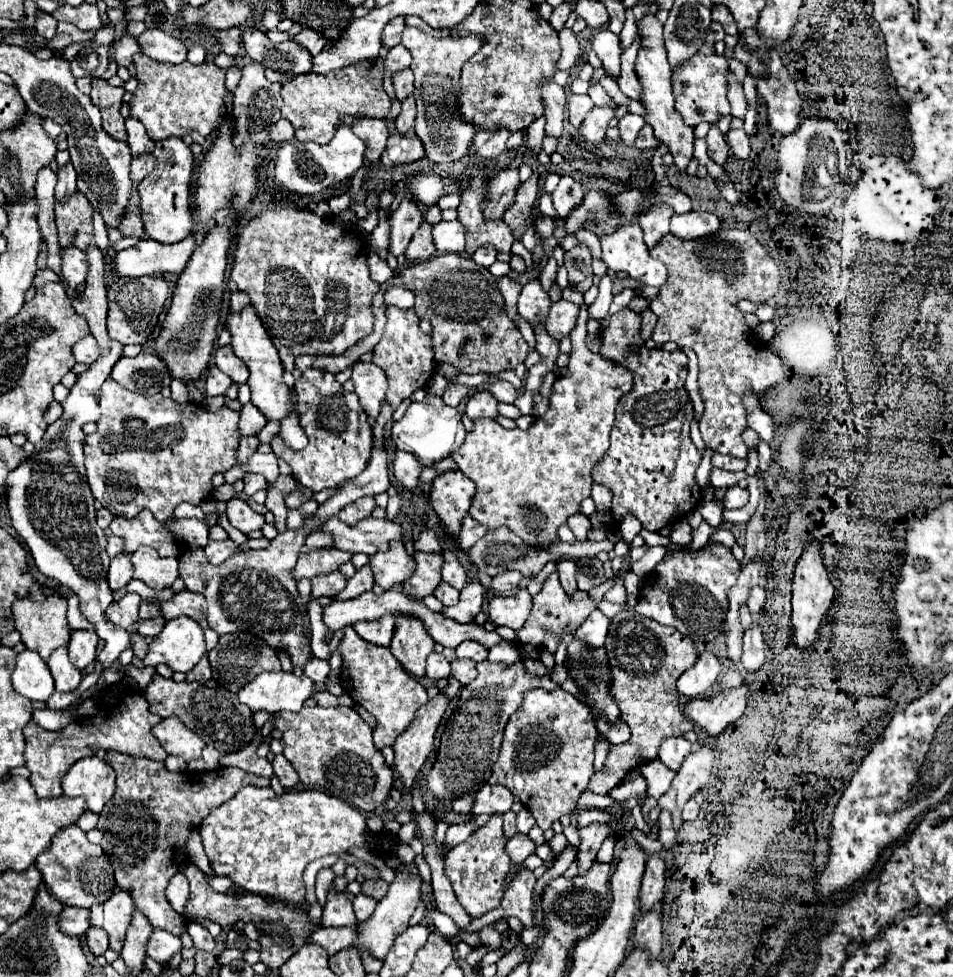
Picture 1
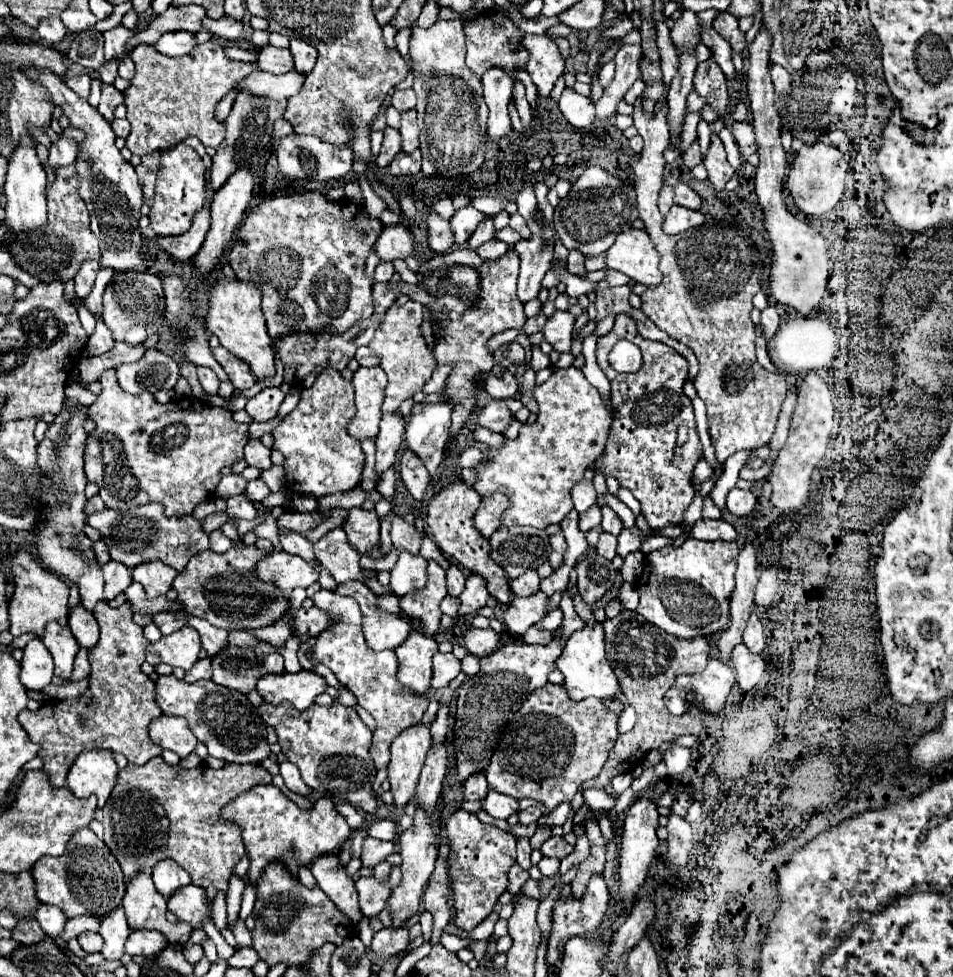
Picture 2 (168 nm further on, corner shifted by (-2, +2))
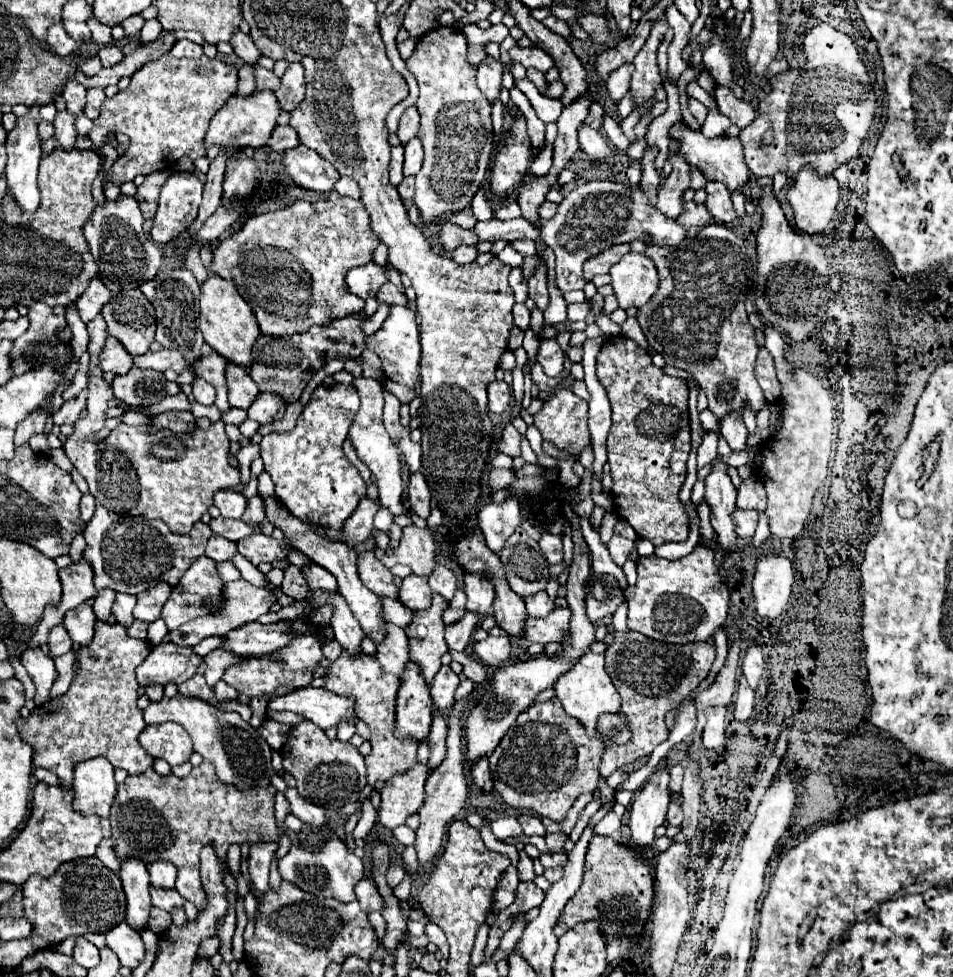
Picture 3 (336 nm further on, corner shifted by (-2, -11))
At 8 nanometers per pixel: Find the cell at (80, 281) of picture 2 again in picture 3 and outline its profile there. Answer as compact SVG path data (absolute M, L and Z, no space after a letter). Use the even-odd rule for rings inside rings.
M94 278L90 282L90 286L86 288L86 292L78 298L76 308L80 312L82 322L90 322L98 316L98 312L102 310L102 306L110 300L110 290L102 284L102 280Z

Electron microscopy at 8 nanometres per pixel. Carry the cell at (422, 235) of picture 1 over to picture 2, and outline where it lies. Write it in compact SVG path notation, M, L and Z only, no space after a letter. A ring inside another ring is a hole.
M432 211L428 215L428 247L434 253L446 253L452 245L454 239L450 235L450 223Z

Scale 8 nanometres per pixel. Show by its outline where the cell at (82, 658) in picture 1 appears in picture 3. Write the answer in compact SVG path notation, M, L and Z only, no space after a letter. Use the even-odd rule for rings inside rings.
M80 604L78 608L72 608L64 616L64 628L68 630L70 638L78 644L88 644L94 636L94 624L96 616L92 612L92 606Z

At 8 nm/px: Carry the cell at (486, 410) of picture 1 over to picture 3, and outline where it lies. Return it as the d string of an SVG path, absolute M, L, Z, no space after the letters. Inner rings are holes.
M506 424L504 428L504 434L502 434L502 440L498 444L498 450L502 454L508 454L508 456L520 456L520 440L522 436L518 434L518 430L512 426L512 424Z

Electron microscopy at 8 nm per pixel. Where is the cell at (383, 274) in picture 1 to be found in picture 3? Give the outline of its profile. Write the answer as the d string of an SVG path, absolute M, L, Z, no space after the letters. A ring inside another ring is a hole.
M386 282L378 290L376 300L378 300L378 304L402 304L402 306L406 306L406 302L408 302L408 298L400 292L400 288L394 286L394 284L390 284L390 282Z

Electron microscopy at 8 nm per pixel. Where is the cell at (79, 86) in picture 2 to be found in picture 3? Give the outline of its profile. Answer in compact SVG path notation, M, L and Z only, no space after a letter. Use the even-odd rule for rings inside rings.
M70 80L62 92L64 100L66 100L66 110L72 114L82 114L82 108L86 104L86 88L74 80Z

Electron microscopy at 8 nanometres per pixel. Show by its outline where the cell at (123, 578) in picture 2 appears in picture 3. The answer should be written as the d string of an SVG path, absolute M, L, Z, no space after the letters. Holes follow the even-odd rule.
M110 588L102 590L98 596L96 596L96 602L94 602L94 614L98 620L106 622L108 616L110 616L110 610L112 610L112 604L114 604L114 592L110 592Z

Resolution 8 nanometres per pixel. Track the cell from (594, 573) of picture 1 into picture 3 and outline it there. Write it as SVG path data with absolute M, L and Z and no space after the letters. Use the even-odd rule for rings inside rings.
M590 574L586 584L586 614L590 622L602 620L604 616L612 616L616 608L624 602L624 592L618 580L612 574Z

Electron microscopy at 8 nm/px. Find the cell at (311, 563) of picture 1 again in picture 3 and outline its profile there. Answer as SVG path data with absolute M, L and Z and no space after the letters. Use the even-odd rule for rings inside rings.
M246 580L226 582L222 588L222 596L224 596L224 600L222 600L218 612L214 612L212 616L200 616L200 618L190 620L188 624L182 624L178 630L168 634L170 640L178 646L194 646L208 636L224 636L226 632L230 632L242 624L254 622L262 614L268 614L270 606L276 602L276 596L270 592L270 588L256 588L256 586L248 584Z

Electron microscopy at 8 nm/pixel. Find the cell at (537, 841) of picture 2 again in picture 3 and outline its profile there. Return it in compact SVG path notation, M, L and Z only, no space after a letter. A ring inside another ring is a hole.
M556 832L556 834L548 834L546 836L546 844L548 844L548 848L552 850L552 852L558 852L558 850L562 850L564 848L564 842L566 842L566 834L564 832Z

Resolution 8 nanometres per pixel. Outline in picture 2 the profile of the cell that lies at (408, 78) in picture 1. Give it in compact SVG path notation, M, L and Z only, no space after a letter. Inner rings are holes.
M398 89L392 95L392 107L396 107L398 111L416 107L416 93L414 93L414 89Z

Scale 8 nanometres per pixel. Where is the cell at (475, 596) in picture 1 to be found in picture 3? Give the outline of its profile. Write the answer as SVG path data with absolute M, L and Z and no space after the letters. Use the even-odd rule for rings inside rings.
M466 572L464 574L464 592L468 596L466 608L470 612L478 612L486 616L488 608L494 602L494 584L492 580L484 578L482 572Z

